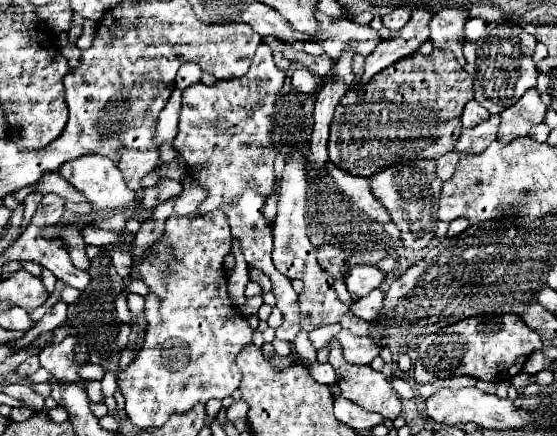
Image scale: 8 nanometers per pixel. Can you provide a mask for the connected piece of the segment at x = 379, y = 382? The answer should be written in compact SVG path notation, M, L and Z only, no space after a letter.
M338 339L330 341L330 365L336 369L338 387L342 393L350 393L352 401L366 411L380 413L384 419L396 419L400 415L400 399L384 373L374 371L370 365L352 365L344 359Z

